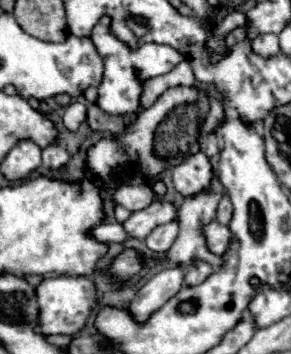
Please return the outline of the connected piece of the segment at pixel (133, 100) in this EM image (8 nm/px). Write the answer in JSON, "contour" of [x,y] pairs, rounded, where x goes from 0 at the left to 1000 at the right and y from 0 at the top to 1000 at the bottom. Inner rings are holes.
{"contour":[[[344,51],[330,79],[316,85],[316,119],[337,141],[337,153],[357,164],[357,220],[351,237],[337,243],[337,299],[371,316],[371,322],[454,322],[481,305],[481,226],[522,220],[522,215],[550,215],[584,203],[612,175],[632,169],[625,153],[612,153],[598,136],[584,130],[536,130],[536,124],[495,124],[481,136],[447,136],[440,124],[426,124],[419,113],[405,113],[385,85],[378,85],[378,51]],[[474,198],[474,209],[460,203]]]}

